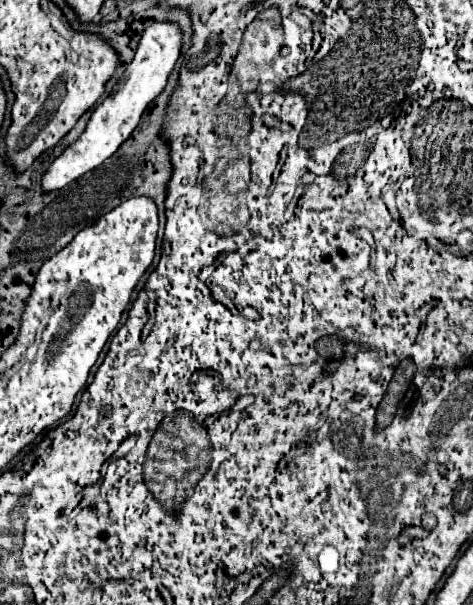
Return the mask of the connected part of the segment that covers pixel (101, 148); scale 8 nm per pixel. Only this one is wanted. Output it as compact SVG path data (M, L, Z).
M151 22L145 28L139 48L135 52L135 58L127 64L125 72L113 86L109 98L95 106L81 136L71 146L67 146L65 152L61 156L57 156L45 170L45 174L41 178L41 190L45 194L65 188L69 182L73 182L73 180L81 178L85 172L101 166L107 158L111 158L117 152L117 148L137 128L143 110L155 100L155 96L159 96L163 92L167 78L179 58L179 52L181 52L181 30L177 24Z

